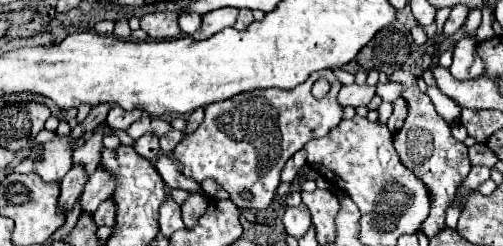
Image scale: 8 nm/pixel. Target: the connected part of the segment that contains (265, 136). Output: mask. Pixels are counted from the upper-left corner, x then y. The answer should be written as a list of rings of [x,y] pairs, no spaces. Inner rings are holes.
[[[318,70],[310,74],[304,84],[292,90],[250,90],[246,94],[238,94],[236,98],[210,104],[206,106],[206,118],[198,130],[184,136],[174,148],[174,160],[180,164],[182,172],[196,182],[206,178],[218,180],[238,208],[266,210],[276,196],[280,172],[288,158],[302,150],[306,142],[326,136],[342,120],[344,106],[338,106],[340,88],[342,82],[332,70]],[[318,78],[326,78],[332,86],[328,96],[322,100],[316,100],[310,92]],[[242,188],[248,188],[254,198],[244,200],[240,196]]]

